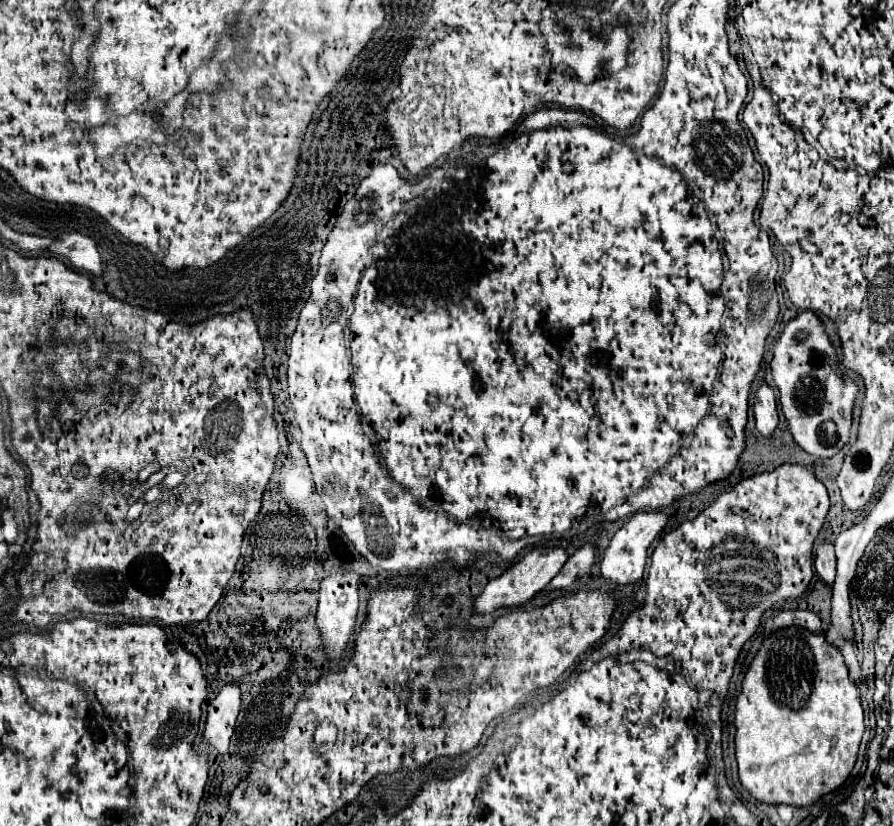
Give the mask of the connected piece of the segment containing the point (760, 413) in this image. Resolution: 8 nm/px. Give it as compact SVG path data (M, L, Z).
M762 382L760 388L754 392L754 418L756 418L756 428L766 438L772 436L774 428L778 426L778 410L774 392L766 382Z

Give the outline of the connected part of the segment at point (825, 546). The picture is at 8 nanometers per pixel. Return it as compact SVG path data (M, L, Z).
M824 540L818 550L816 550L816 560L814 560L816 572L820 576L820 580L824 580L826 584L834 582L836 576L836 556L834 556L834 542Z

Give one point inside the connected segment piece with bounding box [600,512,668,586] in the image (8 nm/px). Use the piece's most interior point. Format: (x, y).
(624, 560)

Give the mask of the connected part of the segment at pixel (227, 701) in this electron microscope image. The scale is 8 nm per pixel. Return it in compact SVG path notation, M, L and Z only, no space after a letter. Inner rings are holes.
M226 684L220 694L208 706L208 720L204 728L204 742L210 744L216 754L226 754L234 724L240 714L242 692L236 684Z

